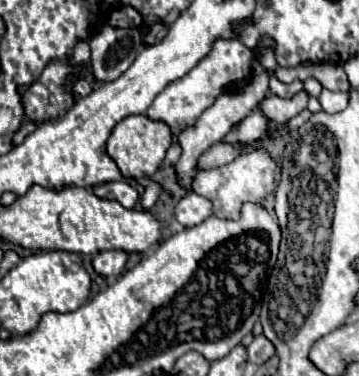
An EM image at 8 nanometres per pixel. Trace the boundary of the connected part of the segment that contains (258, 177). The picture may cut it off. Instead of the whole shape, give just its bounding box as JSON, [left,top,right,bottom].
[194,150,274,220]

